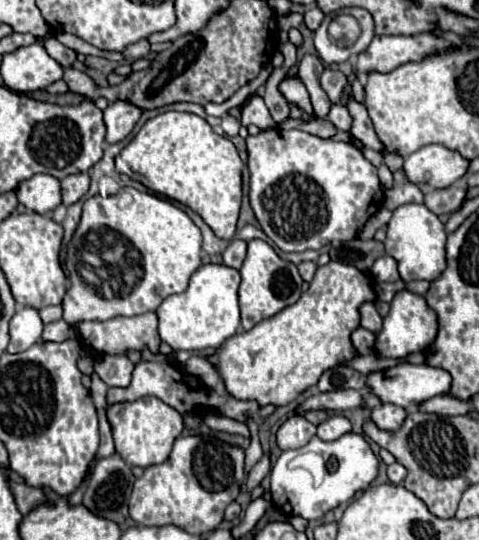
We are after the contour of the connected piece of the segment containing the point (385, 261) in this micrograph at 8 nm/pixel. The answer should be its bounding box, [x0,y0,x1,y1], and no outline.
[370,255,400,283]

